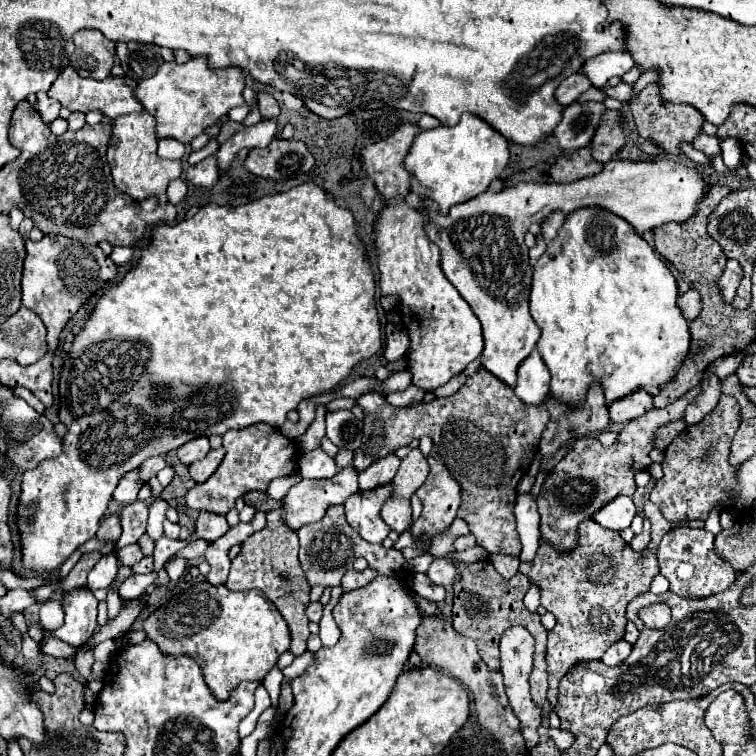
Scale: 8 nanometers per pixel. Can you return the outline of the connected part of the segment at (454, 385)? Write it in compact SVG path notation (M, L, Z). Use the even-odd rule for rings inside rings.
M463 373L460 375L455 375L448 381L448 383L438 387L435 389L433 393L437 397L448 397L453 395L460 387L466 382L467 376Z

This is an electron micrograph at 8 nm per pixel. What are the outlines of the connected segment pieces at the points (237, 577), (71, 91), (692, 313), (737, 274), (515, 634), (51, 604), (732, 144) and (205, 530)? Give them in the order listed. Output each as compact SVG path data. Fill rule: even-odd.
M284 507L268 511L266 513L266 527L262 531L256 531L242 543L240 555L232 561L232 569L226 581L226 587L232 591L248 591L248 589L260 589L264 595L278 607L282 617L286 619L292 635L292 645L290 651L298 657L306 653L306 641L310 637L308 629L308 617L306 617L306 607L310 605L310 583L300 567L298 559L298 535L294 529L286 525L282 519L286 515Z
M66 67L66 71L60 73L56 83L52 83L48 95L58 99L62 103L62 107L68 107L70 111L84 111L84 113L88 113L92 109L98 109L106 117L112 117L112 119L120 117L120 115L144 111L142 103L136 97L136 83L122 83L122 79L114 77L114 75L108 75L108 79L102 79L102 81L90 79L90 77L84 79L72 67Z
M688 289L684 295L680 295L680 299L678 299L678 305L682 307L682 311L684 311L684 317L686 319L696 319L698 317L698 313L700 313L700 309L702 309L702 297L700 297L700 293L698 293L698 289Z
M730 259L730 261L726 263L724 275L720 277L720 291L722 291L722 295L724 295L724 301L732 301L732 299L736 297L736 289L738 289L738 285L740 285L740 281L742 281L742 275L744 275L742 265L740 265L738 261Z
M512 627L502 635L502 639L500 639L500 657L502 657L504 685L506 685L506 691L508 691L510 705L512 705L512 709L516 711L516 715L520 719L520 731L522 731L522 737L524 737L528 749L532 749L540 743L538 725L542 721L540 709L530 699L528 677L530 677L530 671L532 671L532 653L534 653L534 637L524 627Z
M46 601L42 603L40 607L40 627L44 631L52 631L52 629L58 629L62 623L64 623L64 611L62 611L62 605L60 601Z
M724 137L722 143L720 143L720 147L722 147L724 165L730 167L730 169L736 167L736 165L740 163L740 157L742 157L742 147L740 147L738 139L734 139L734 137Z
M202 511L198 515L198 519L196 519L196 529L198 529L198 537L214 541L214 539L222 537L230 529L230 525L228 525L224 515Z

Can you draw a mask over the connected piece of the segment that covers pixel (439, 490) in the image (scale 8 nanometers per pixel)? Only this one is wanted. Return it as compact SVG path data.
M428 457L428 463L430 475L416 491L422 501L422 515L414 521L414 535L426 533L434 537L454 521L460 507L460 487L440 461Z

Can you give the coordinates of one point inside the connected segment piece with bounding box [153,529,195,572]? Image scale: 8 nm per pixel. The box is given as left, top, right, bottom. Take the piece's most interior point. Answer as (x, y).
(164, 548)

